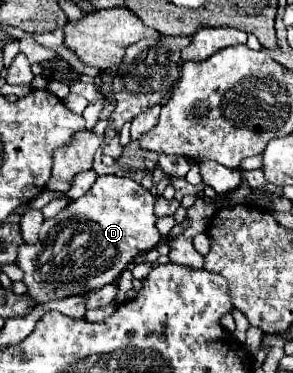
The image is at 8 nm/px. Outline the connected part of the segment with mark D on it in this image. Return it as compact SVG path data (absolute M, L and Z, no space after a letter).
M99 177L83 197L67 205L57 217L43 221L35 245L21 245L17 265L25 271L27 295L37 303L47 303L87 293L81 287L91 291L115 283L135 255L161 241L153 203L155 197L131 177Z

